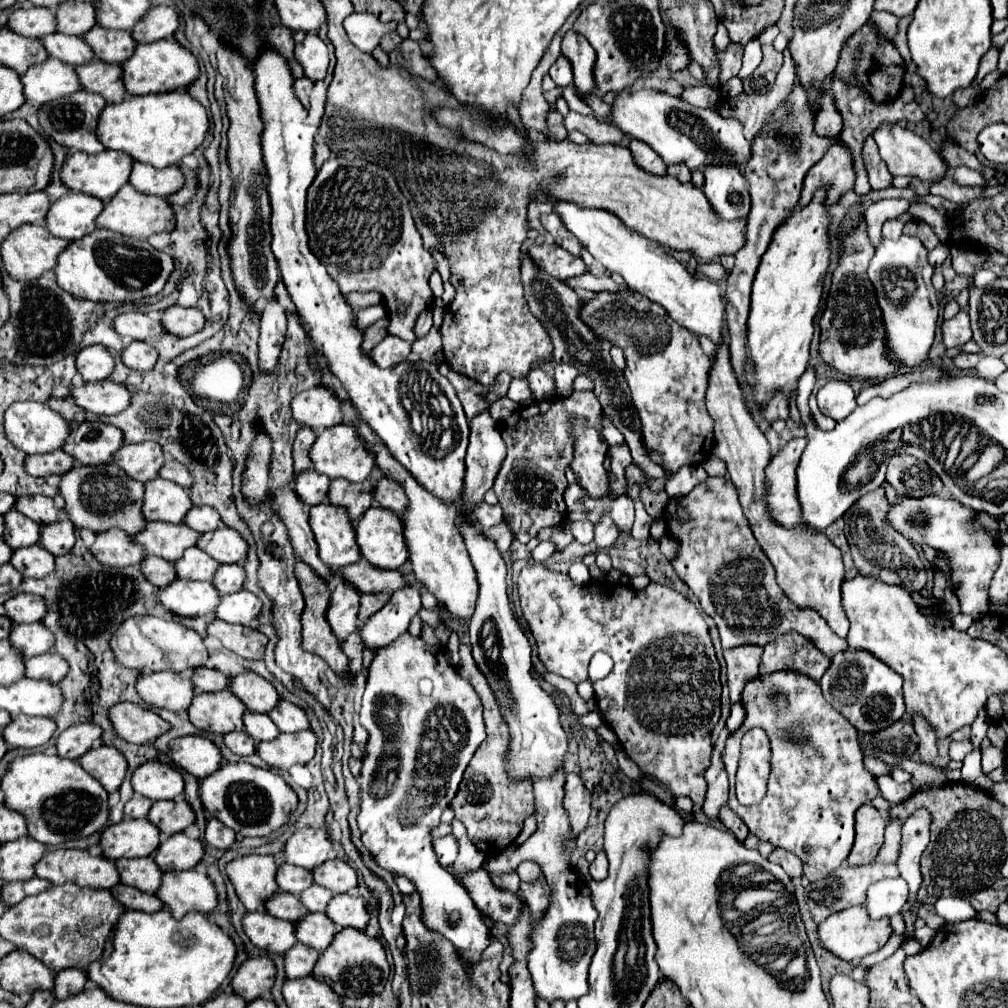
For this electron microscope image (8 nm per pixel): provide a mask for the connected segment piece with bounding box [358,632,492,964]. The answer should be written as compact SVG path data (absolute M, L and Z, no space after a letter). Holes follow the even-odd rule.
M404 632L390 646L380 648L374 654L374 660L368 668L366 692L362 696L360 724L368 730L368 748L362 758L360 770L362 798L358 812L358 828L362 834L362 842L380 868L392 872L394 876L404 876L416 886L416 892L420 894L424 926L448 938L454 944L456 952L462 954L462 960L466 964L476 964L482 952L492 942L492 932L484 924L468 892L448 870L438 864L436 854L432 850L430 834L432 828L440 824L442 810L456 796L458 784L470 758L486 738L482 702L470 682L460 678L458 672L448 666L440 646L430 646L418 636ZM382 756L394 756L396 768L382 770Z

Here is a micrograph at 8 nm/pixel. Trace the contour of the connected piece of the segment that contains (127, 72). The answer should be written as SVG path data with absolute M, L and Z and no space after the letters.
M160 40L152 44L138 44L132 58L122 64L124 70L124 88L128 94L144 96L158 92L172 92L176 88L186 88L192 80L198 78L200 68L196 56L180 46L176 40Z

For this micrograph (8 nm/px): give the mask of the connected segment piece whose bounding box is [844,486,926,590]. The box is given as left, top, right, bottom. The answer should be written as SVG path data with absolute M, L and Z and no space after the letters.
M882 486L880 490L876 492L872 490L872 494L864 494L864 498L858 498L852 504L852 510L844 514L844 522L846 522L844 534L850 544L854 564L860 574L876 576L882 582L920 590L926 586L926 566L920 560L918 550L908 542L908 538L904 538L902 534L896 534L896 530L888 526L886 516L888 516L888 498Z

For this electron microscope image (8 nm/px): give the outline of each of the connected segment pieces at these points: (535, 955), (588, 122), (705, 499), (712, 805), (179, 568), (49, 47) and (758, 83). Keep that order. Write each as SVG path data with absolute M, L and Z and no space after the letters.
M560 768L548 778L532 780L538 830L522 846L518 848L509 846L486 864L486 870L494 874L513 872L524 860L534 860L542 866L542 872L552 890L552 896L550 896L550 906L544 914L544 920L534 922L534 930L532 930L534 950L528 956L528 968L534 980L536 996L546 1002L578 1000L588 992L588 966L596 950L594 920L598 918L598 914L590 902L588 886L578 878L578 874L570 866L574 838L570 836L568 814L562 808L564 778L566 774Z
M570 112L566 118L564 118L564 126L568 132L572 130L580 130L584 132L592 142L596 144L604 144L604 142L622 142L626 140L626 136L612 124L604 122L604 120L596 120L596 118L588 118L588 116L582 116L582 114L576 114L576 112Z
M724 476L708 478L690 494L670 498L662 518L668 526L668 536L678 542L676 558L672 558L670 564L680 580L696 594L702 610L716 620L724 648L746 644L764 648L780 634L796 630L830 660L838 652L848 650L848 644L832 634L828 624L814 610L798 610L788 602L788 596L782 594L776 584L774 566L750 530L732 480Z
M724 728L718 736L718 742L712 750L712 764L706 772L706 782L708 782L708 794L704 802L704 814L710 820L718 820L718 810L726 806L728 802L728 776L724 772L724 764L720 760L720 754L724 750L724 742L730 736L730 732Z
M192 546L184 552L184 558L174 562L178 578L184 580L212 580L218 568L218 562L204 554L200 548Z
M48 34L40 38L40 44L46 48L46 52L52 58L58 58L62 62L66 60L94 60L94 52L86 42L82 42L80 36L66 36L66 34Z
M762 46L762 52L764 52L762 64L754 70L752 76L748 76L744 80L744 90L748 94L768 92L774 86L774 80L776 80L780 66L784 64L784 56L780 52L776 52L772 46Z

